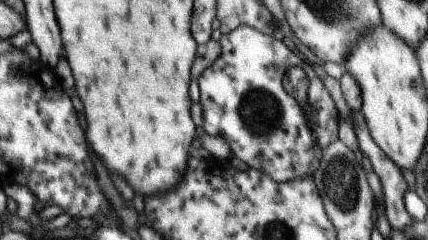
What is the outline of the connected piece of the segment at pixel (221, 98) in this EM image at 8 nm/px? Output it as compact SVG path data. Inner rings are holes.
M241 24L227 35L222 35L219 41L218 58L199 78L202 104L202 128L210 136L220 136L230 147L231 154L238 160L246 162L250 168L260 168L277 183L302 178L317 169L321 161L321 152L330 143L338 140L339 115L332 96L326 91L322 80L316 75L314 68L300 60L283 41L272 35L262 34L251 26ZM290 67L300 67L309 80L308 100L315 108L316 114L312 121L302 110L297 100L294 100L283 87L283 78Z

